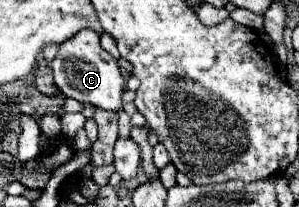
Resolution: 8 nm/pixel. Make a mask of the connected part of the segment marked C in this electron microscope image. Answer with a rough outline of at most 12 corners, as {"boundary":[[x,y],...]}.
{"boundary":[[94,31],[66,39],[50,65],[66,97],[122,109],[124,77]]}

